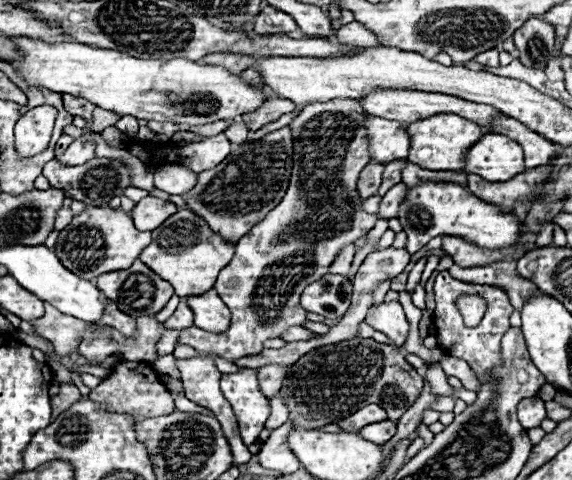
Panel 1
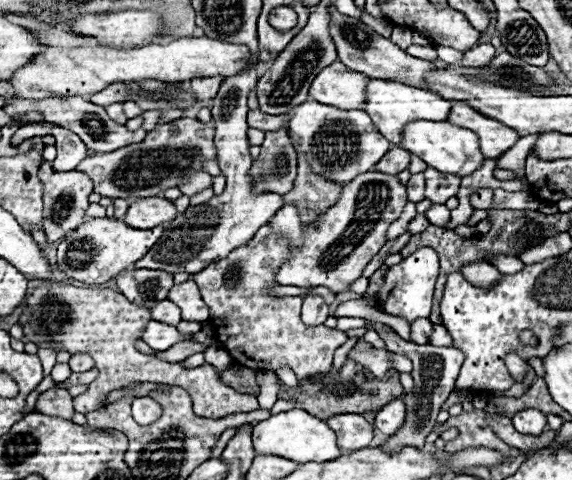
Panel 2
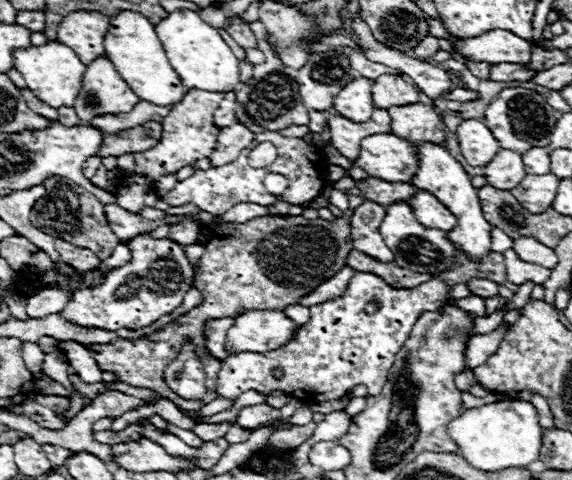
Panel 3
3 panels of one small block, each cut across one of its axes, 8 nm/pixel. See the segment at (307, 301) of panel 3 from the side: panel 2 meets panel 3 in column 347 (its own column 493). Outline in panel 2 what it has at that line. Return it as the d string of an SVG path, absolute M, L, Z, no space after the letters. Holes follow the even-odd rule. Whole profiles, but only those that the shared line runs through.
M474 262L474 264L468 264L468 266L464 266L462 268L462 274L464 274L464 278L474 286L478 286L478 288L492 288L494 284L498 284L498 280L500 278L504 278L504 274L500 274L492 264L488 264L488 262Z

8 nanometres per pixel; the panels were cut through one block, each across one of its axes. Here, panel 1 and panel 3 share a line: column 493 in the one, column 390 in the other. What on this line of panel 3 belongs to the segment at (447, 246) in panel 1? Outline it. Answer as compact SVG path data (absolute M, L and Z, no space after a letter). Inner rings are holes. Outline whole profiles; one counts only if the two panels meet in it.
M364 200L354 210L354 216L350 222L352 242L354 242L356 250L360 250L360 252L364 252L364 254L368 254L380 262L394 262L394 254L384 244L384 240L378 232L384 216L386 216L384 206L370 202L370 200Z

